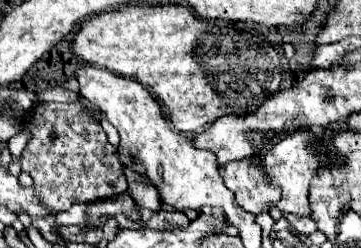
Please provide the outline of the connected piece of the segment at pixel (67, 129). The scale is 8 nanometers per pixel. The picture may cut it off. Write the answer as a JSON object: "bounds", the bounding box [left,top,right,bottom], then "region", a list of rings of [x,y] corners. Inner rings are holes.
{"bounds":[21,102,137,224],"region":[[[39,102],[25,114],[23,128],[31,132],[31,140],[21,156],[23,172],[31,174],[35,192],[43,196],[43,204],[51,210],[61,212],[69,210],[73,204],[89,202],[89,224],[95,224],[103,216],[117,216],[137,206],[133,198],[125,194],[127,180],[115,146],[109,144],[101,124],[89,118],[79,104]],[[99,200],[103,200],[103,204],[91,204]]]}

